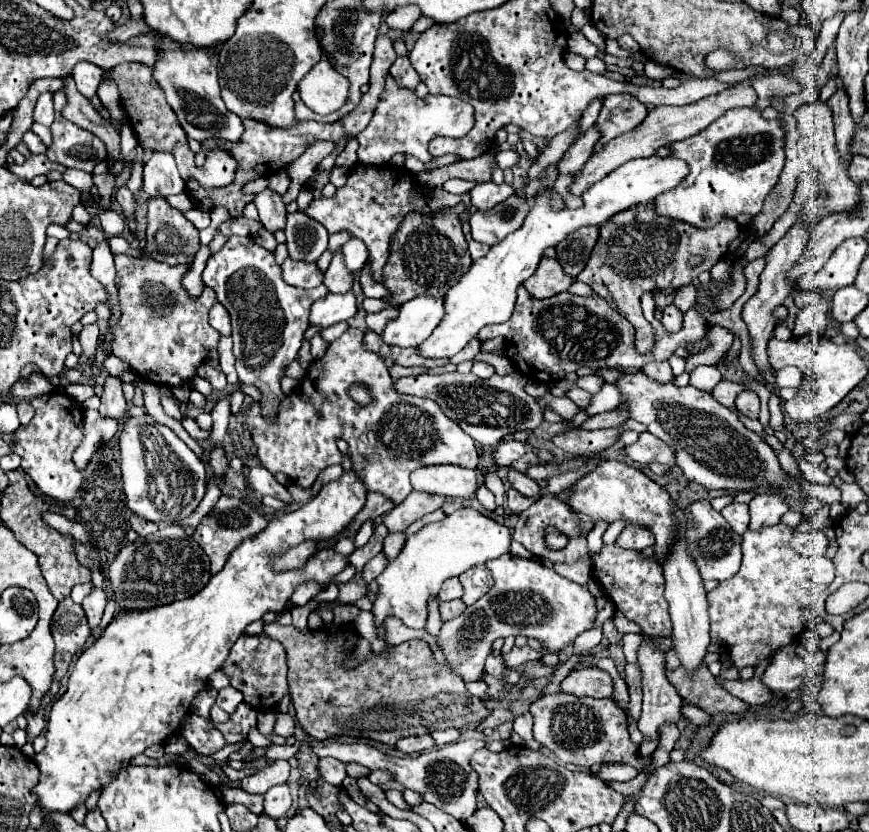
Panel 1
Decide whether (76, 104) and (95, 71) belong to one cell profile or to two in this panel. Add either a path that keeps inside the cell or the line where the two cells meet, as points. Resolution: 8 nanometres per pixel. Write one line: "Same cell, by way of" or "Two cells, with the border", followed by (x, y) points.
Two cells, with the border (71, 75), (72, 79), (75, 81), (76, 87), (79, 89), (79, 92), (84, 97), (90, 99)

